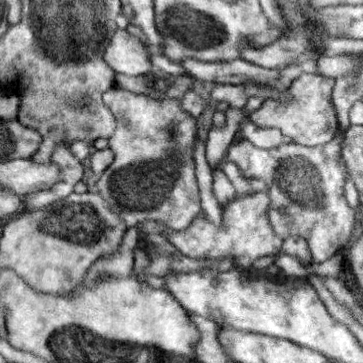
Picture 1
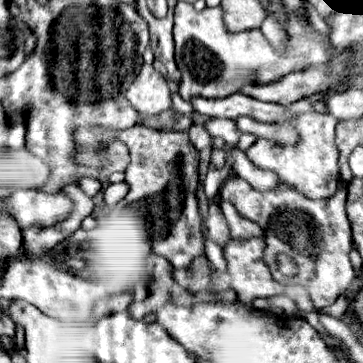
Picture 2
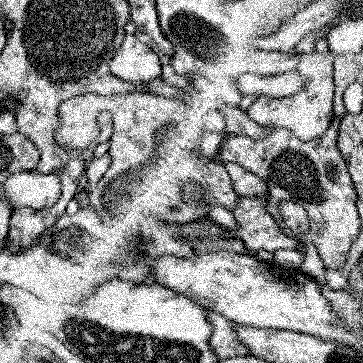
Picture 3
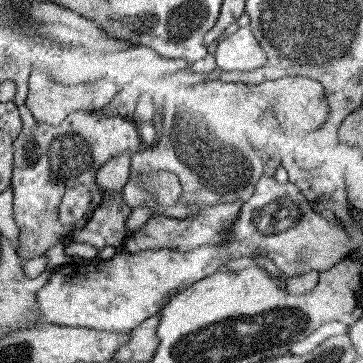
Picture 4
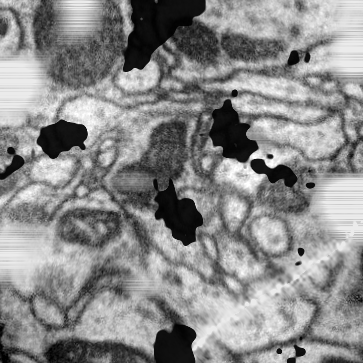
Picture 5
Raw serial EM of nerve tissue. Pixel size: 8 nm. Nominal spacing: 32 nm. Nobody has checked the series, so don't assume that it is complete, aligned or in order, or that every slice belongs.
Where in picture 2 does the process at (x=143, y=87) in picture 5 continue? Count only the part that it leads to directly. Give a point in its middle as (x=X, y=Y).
(x=151, y=93)

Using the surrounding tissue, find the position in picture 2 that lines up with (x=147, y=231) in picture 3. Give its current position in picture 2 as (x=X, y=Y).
(x=158, y=270)

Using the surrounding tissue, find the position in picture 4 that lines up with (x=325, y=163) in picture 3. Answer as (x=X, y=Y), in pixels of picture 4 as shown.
(x=37, y=146)

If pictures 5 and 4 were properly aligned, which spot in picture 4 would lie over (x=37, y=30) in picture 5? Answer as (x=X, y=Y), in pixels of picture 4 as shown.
(x=358, y=16)

